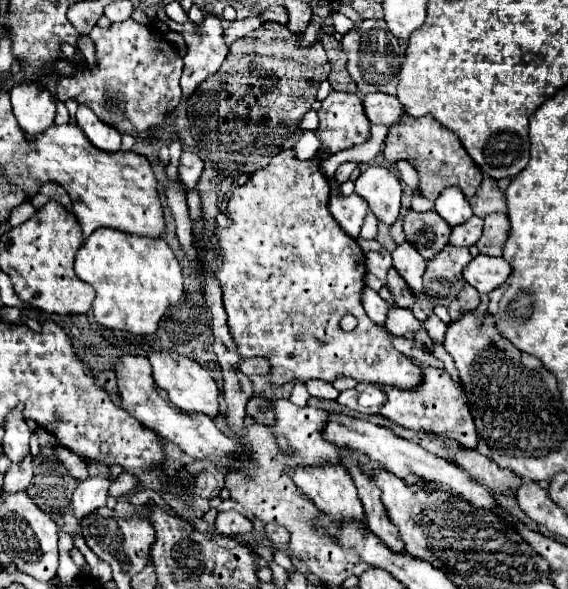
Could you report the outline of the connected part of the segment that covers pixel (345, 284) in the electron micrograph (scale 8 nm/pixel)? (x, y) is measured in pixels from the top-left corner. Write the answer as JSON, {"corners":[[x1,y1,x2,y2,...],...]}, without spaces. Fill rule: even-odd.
{"corners":[[282,150,266,168,254,172,244,186,234,188,226,204,226,216,232,224,228,228,216,228,222,260,216,278,224,292,230,336,242,360,262,356,270,362,266,380,276,386,292,380,308,382,318,378,334,382,340,376,350,376,358,382,378,386,412,388,418,384,422,372,408,356,392,346,392,336,382,326,368,320,360,302,366,276,364,254,356,240,346,236,330,216,328,196,330,184,318,172,318,160,300,162,294,158,292,150],[344,314,358,318,358,326,352,332,342,332,338,326]]}

